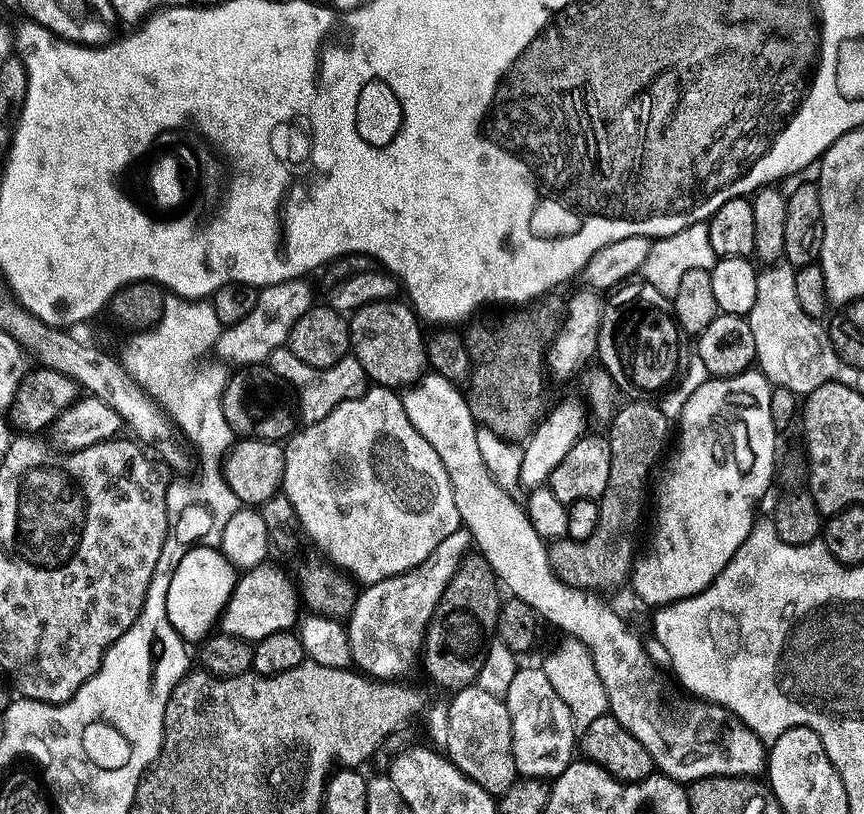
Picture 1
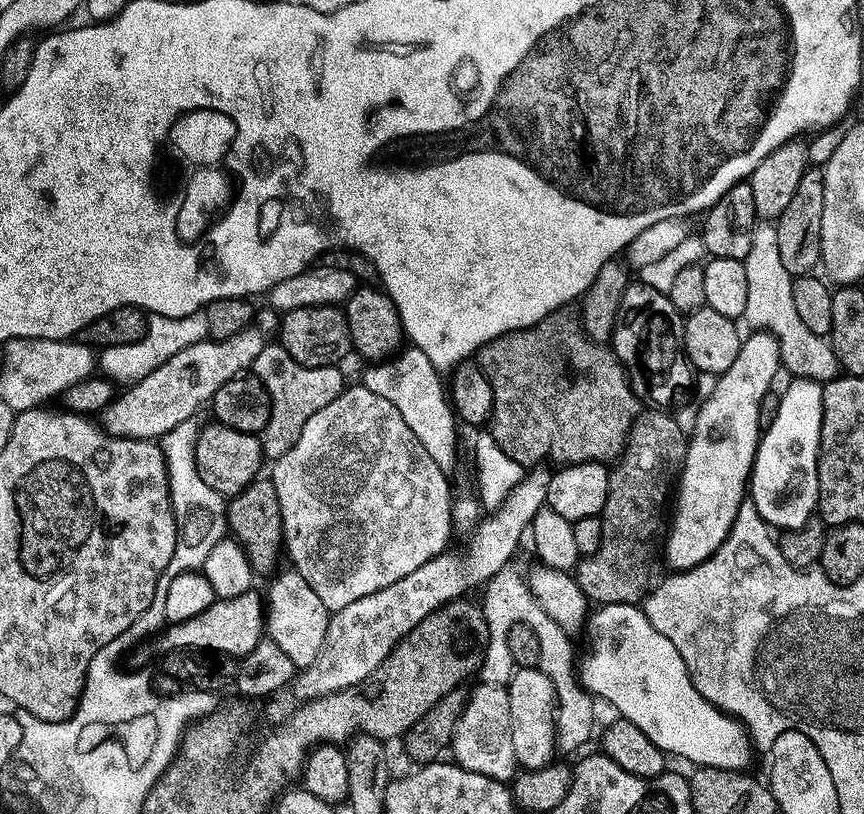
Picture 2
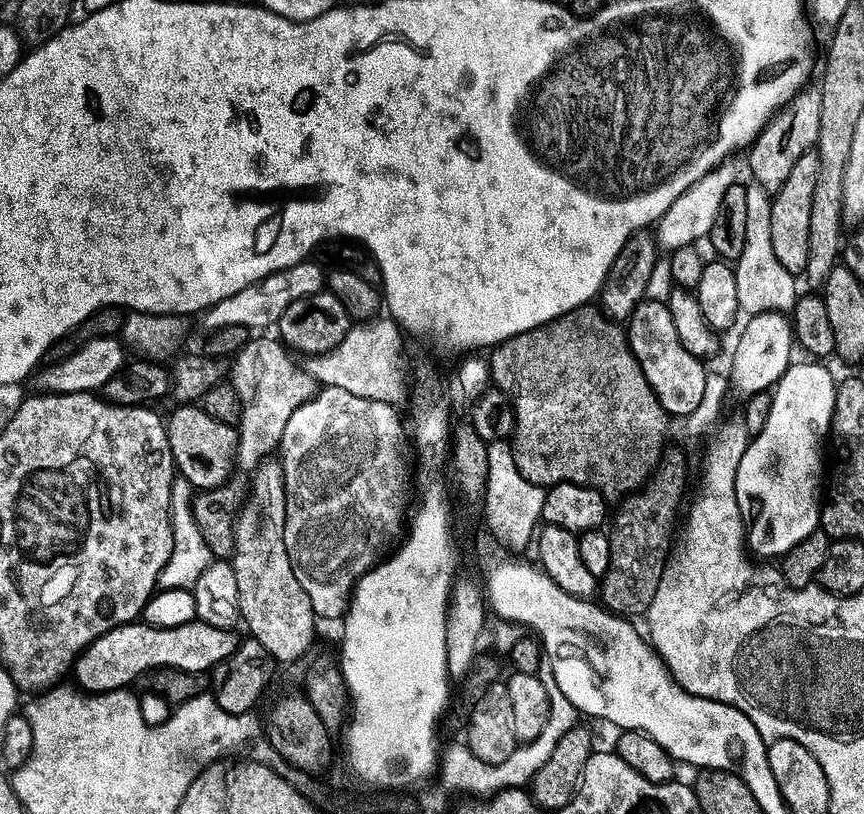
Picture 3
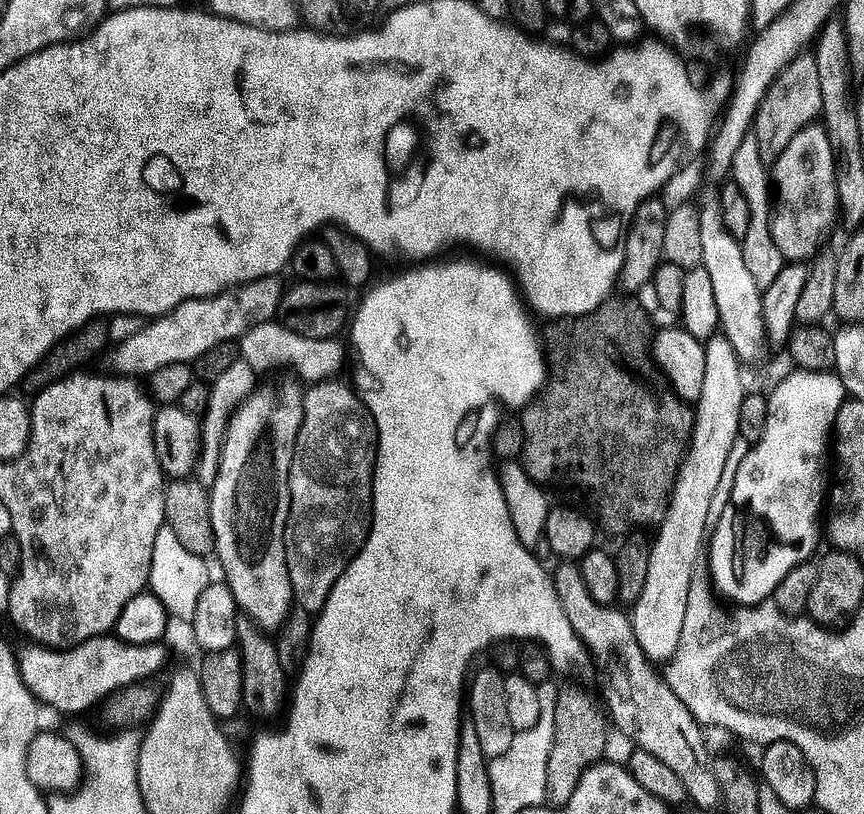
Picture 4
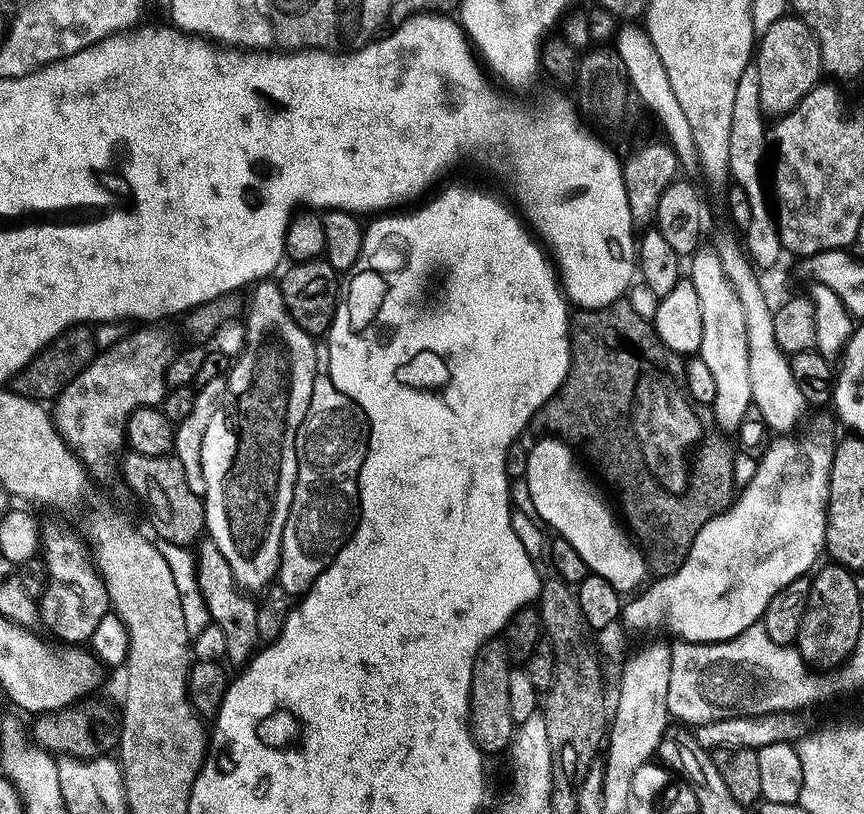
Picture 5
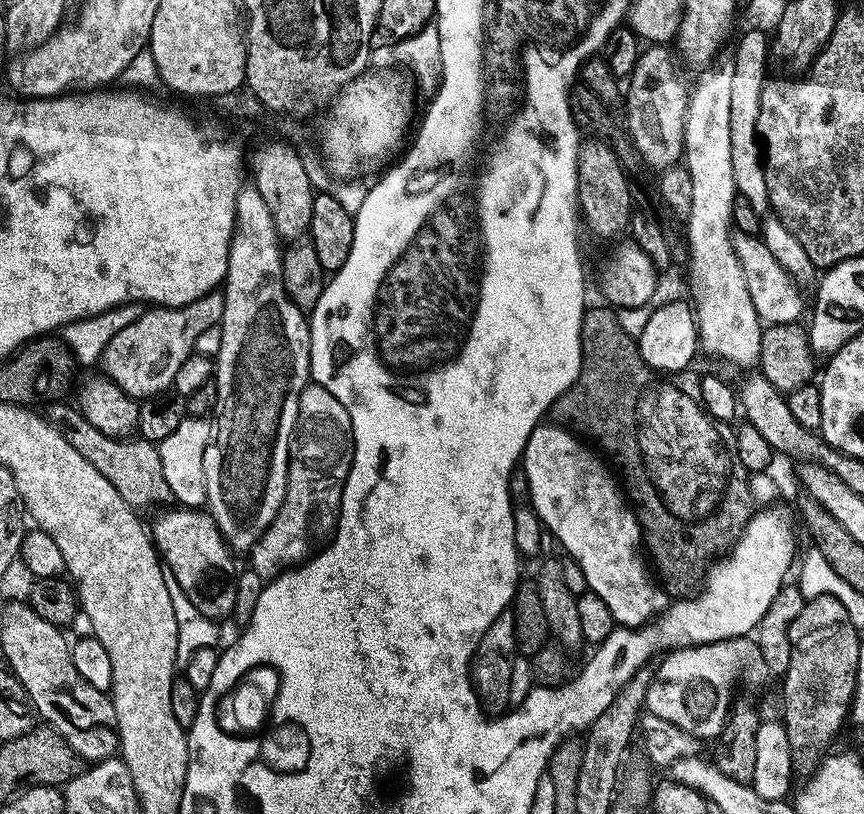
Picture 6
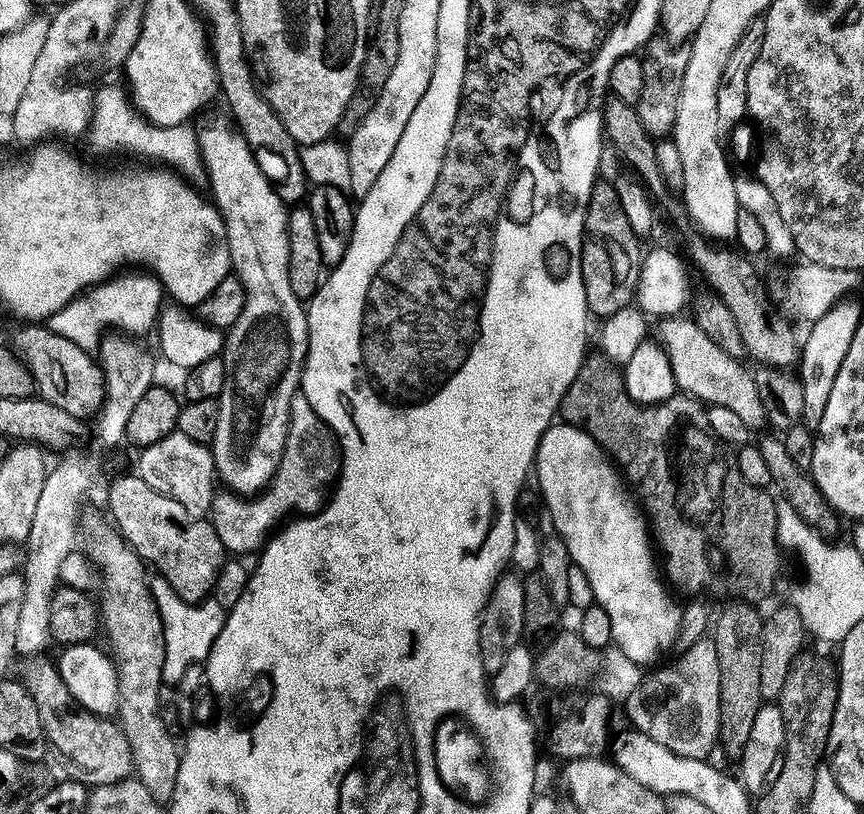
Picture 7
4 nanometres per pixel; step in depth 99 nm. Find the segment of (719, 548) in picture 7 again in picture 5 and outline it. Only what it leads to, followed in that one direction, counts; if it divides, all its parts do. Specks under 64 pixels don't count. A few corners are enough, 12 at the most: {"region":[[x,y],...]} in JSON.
{"region":[[632,303],[581,311],[538,424],[674,576],[736,460]]}

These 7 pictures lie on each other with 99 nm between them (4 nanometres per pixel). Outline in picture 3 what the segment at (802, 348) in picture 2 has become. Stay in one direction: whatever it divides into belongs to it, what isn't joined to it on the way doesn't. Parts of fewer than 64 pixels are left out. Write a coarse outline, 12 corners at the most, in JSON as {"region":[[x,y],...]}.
{"region":[[749,187],[734,264],[748,318],[791,313],[797,277],[774,254],[773,197]]}

